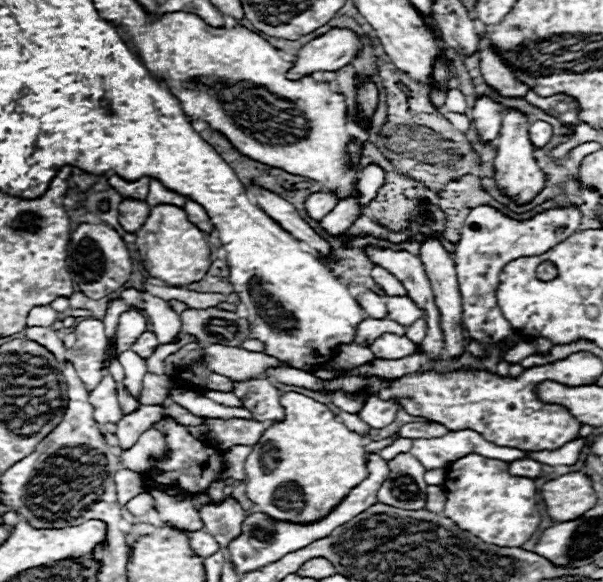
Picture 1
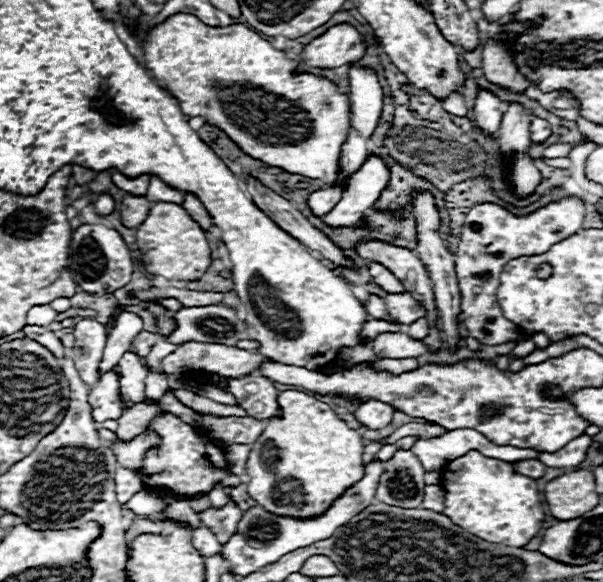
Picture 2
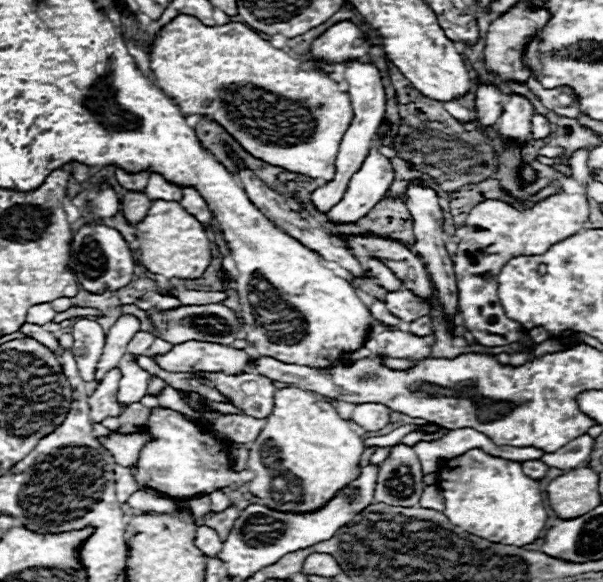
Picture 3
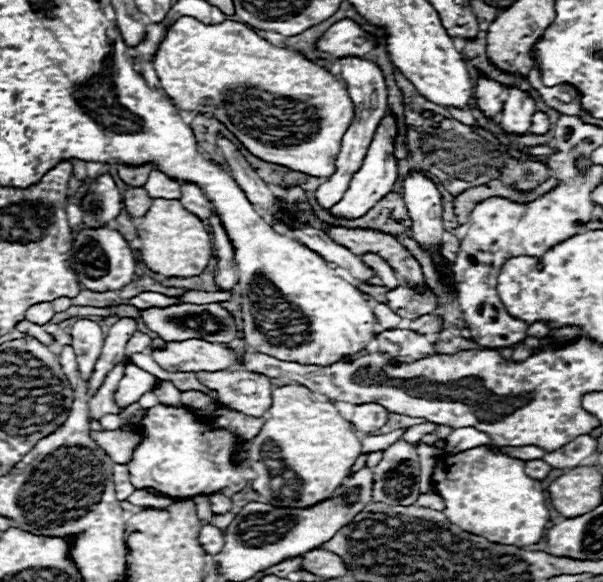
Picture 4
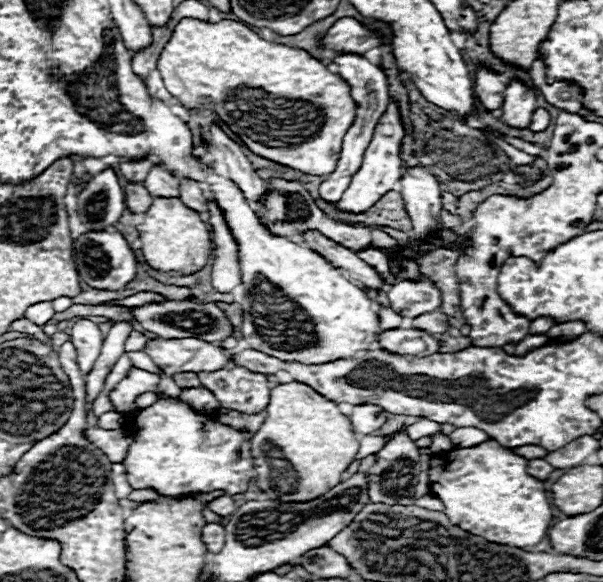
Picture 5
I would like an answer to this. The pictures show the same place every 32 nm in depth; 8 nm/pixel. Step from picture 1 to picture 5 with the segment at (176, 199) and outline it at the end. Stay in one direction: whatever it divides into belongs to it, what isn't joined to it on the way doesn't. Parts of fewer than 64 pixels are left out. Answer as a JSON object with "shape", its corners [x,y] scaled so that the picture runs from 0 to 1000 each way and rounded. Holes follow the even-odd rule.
{"shape":[[[255,285],[245,302],[242,302],[242,326],[249,330],[249,337],[262,340],[262,337],[299,337],[299,306],[275,296],[269,285]]]}

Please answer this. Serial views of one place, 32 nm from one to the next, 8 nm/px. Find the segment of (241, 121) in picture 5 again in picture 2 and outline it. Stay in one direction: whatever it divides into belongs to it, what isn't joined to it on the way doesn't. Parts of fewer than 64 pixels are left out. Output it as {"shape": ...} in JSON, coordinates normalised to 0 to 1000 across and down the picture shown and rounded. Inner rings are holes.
{"shape":[[[295,21],[295,24],[285,24],[279,27],[269,41],[255,45],[252,52],[242,52],[239,62],[229,69],[232,72],[232,82],[239,89],[239,100],[242,100],[242,117],[249,120],[249,127],[259,134],[262,144],[269,144],[295,175],[299,175],[299,186],[308,199],[335,199],[345,213],[365,220],[368,227],[378,230],[378,237],[411,268],[444,282],[444,285],[461,285],[461,289],[471,289],[474,296],[481,299],[498,299],[498,302],[511,302],[511,306],[521,306],[521,309],[534,309],[537,320],[551,320],[561,302],[564,302],[564,285],[561,285],[561,275],[564,275],[564,258],[567,258],[567,247],[574,244],[574,234],[577,234],[577,213],[580,213],[580,179],[577,179],[577,165],[561,158],[557,148],[547,141],[547,137],[537,137],[537,134],[524,134],[521,127],[498,127],[498,131],[484,131],[484,120],[491,117],[491,103],[478,103],[471,96],[468,86],[458,86],[448,72],[441,72],[438,65],[431,65],[421,52],[408,48],[405,41],[385,41],[385,45],[342,45],[338,38],[332,38],[322,24],[305,24],[305,21]]]}

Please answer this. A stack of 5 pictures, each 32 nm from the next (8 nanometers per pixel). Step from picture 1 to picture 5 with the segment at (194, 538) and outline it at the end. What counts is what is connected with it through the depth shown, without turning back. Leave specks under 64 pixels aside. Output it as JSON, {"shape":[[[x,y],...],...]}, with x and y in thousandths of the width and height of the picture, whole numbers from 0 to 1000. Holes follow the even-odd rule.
{"shape":[[[342,900],[335,907],[335,931],[342,935],[342,945],[358,952],[371,938],[371,907],[362,900]]]}

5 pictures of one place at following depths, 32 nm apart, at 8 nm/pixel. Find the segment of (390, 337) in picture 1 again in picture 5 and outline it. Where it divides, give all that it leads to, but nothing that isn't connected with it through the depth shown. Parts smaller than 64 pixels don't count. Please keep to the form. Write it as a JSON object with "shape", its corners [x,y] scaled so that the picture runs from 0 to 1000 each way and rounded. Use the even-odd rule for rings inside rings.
{"shape":[[[653,564],[633,570],[627,581],[630,598],[640,598],[643,605],[660,605],[673,612],[710,612],[726,605],[730,588],[706,570],[697,567],[670,567],[670,564]]]}

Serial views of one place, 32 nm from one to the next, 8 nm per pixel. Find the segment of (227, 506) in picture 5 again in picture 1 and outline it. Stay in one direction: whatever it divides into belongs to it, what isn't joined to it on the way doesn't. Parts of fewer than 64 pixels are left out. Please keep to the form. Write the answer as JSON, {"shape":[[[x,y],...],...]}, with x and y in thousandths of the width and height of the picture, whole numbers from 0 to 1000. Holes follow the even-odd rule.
{"shape":[[[362,821],[345,842],[342,842],[342,849],[352,856],[352,859],[358,859],[358,863],[365,863],[368,856],[371,856],[371,835],[375,835],[375,821]]]}

